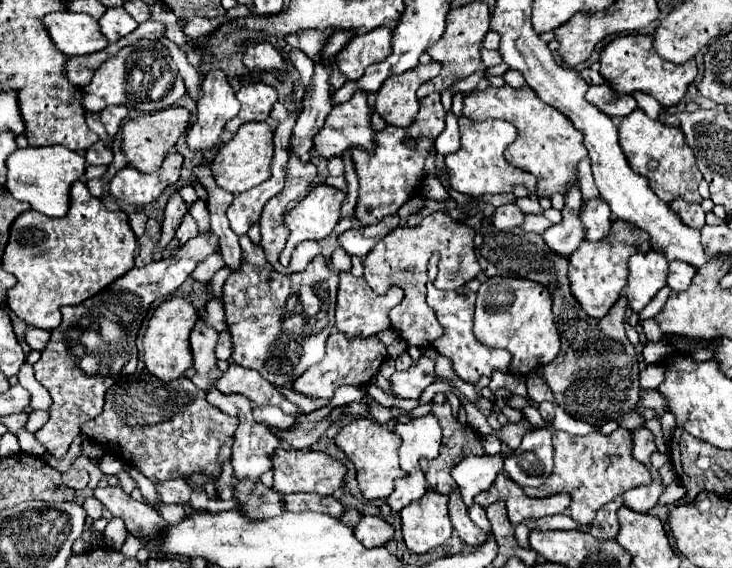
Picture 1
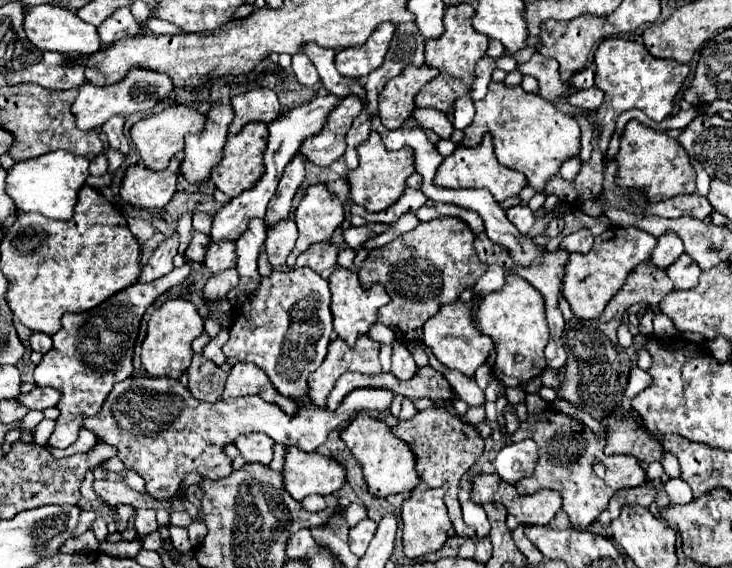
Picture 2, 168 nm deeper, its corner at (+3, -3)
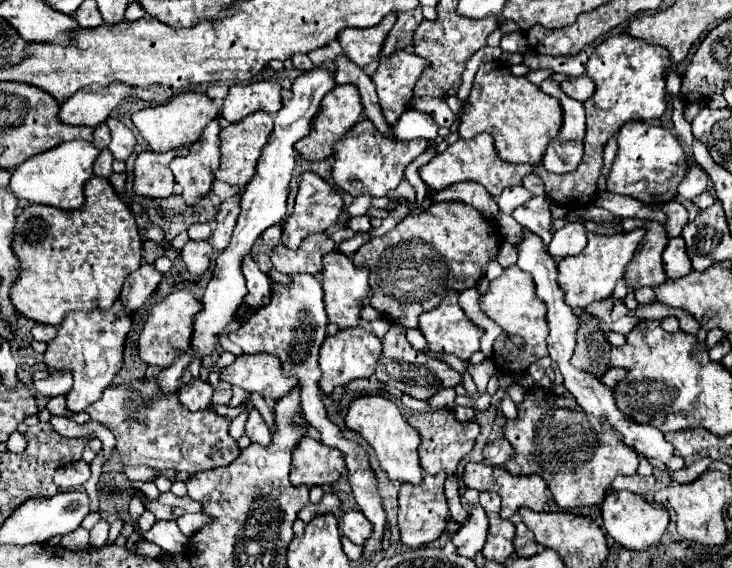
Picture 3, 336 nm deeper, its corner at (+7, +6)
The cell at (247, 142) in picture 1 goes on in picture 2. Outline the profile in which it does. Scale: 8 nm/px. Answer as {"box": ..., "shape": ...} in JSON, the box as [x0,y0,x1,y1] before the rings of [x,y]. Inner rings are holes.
{"box":[212,124,268,198],"shape":[[[248,124],[248,128],[242,128],[238,134],[230,136],[226,140],[222,160],[216,168],[212,168],[212,182],[218,190],[228,194],[230,198],[242,194],[244,190],[252,188],[260,176],[264,176],[264,148],[268,144],[268,126],[266,124]]]}

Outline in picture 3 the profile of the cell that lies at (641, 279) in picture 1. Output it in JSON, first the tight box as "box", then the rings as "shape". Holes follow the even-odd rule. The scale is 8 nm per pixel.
{"box":[662,201,688,237],"shape":[[[668,201],[662,205],[662,209],[668,213],[668,221],[666,221],[668,237],[680,235],[682,227],[688,223],[688,209],[678,201]]]}

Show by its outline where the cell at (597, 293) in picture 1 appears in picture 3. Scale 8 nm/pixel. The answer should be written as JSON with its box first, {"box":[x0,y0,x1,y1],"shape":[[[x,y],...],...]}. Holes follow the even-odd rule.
{"box":[558,229,644,307],"shape":[[[636,229],[626,235],[598,235],[598,233],[588,233],[588,245],[584,247],[582,253],[574,257],[564,257],[558,263],[558,285],[564,291],[564,299],[570,307],[588,307],[594,301],[602,301],[612,295],[616,281],[624,275],[626,265],[630,263],[638,243],[644,237],[644,229]]]}

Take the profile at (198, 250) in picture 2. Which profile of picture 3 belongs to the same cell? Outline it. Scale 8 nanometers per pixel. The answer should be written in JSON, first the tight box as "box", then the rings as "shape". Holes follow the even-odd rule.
{"box":[182,241,212,277],"shape":[[[188,241],[182,249],[182,261],[186,263],[186,269],[200,277],[210,269],[210,257],[212,257],[212,245],[208,241]]]}

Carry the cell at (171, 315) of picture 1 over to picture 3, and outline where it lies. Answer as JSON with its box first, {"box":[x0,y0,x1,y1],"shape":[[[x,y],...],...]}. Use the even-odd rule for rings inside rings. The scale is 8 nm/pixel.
{"box":[138,291,202,369],"shape":[[[174,291],[164,301],[154,305],[148,311],[146,325],[138,339],[138,355],[144,363],[156,365],[160,369],[166,369],[172,365],[172,361],[190,349],[190,337],[192,337],[192,317],[202,309],[202,303],[190,293],[190,291]]]}

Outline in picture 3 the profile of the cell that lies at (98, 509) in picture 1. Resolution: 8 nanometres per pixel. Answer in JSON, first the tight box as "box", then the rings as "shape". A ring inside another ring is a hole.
{"box":[90,521,108,547],"shape":[[[100,521],[94,525],[94,529],[90,531],[90,545],[92,547],[104,547],[108,539],[108,523]]]}

